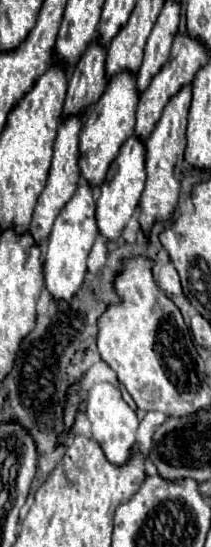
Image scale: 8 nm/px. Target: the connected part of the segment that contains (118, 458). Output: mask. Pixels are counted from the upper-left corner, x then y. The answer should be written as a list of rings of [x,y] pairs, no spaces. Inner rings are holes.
[[[105,382],[95,384],[87,392],[87,418],[93,424],[93,440],[103,448],[107,460],[115,466],[127,464],[131,460],[131,452],[133,452],[133,446],[135,446],[139,418],[129,408],[129,404],[123,400],[121,390],[117,390],[111,384],[105,384]]]

